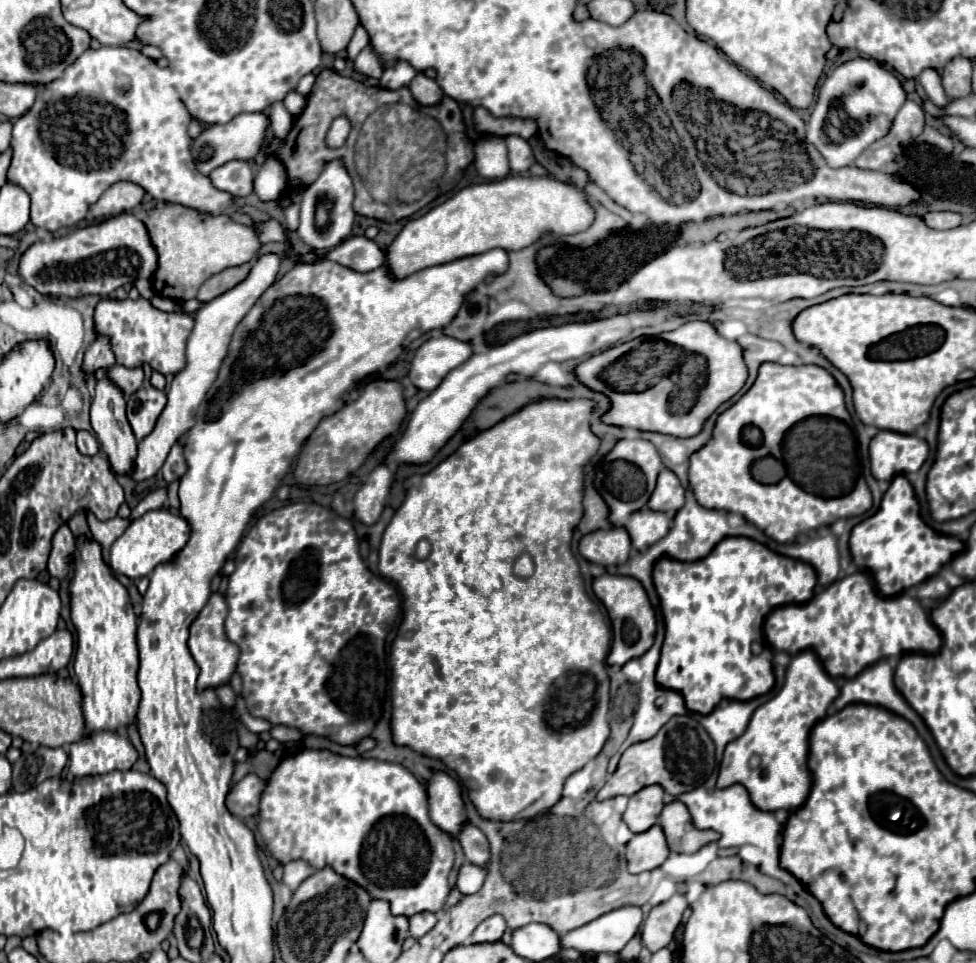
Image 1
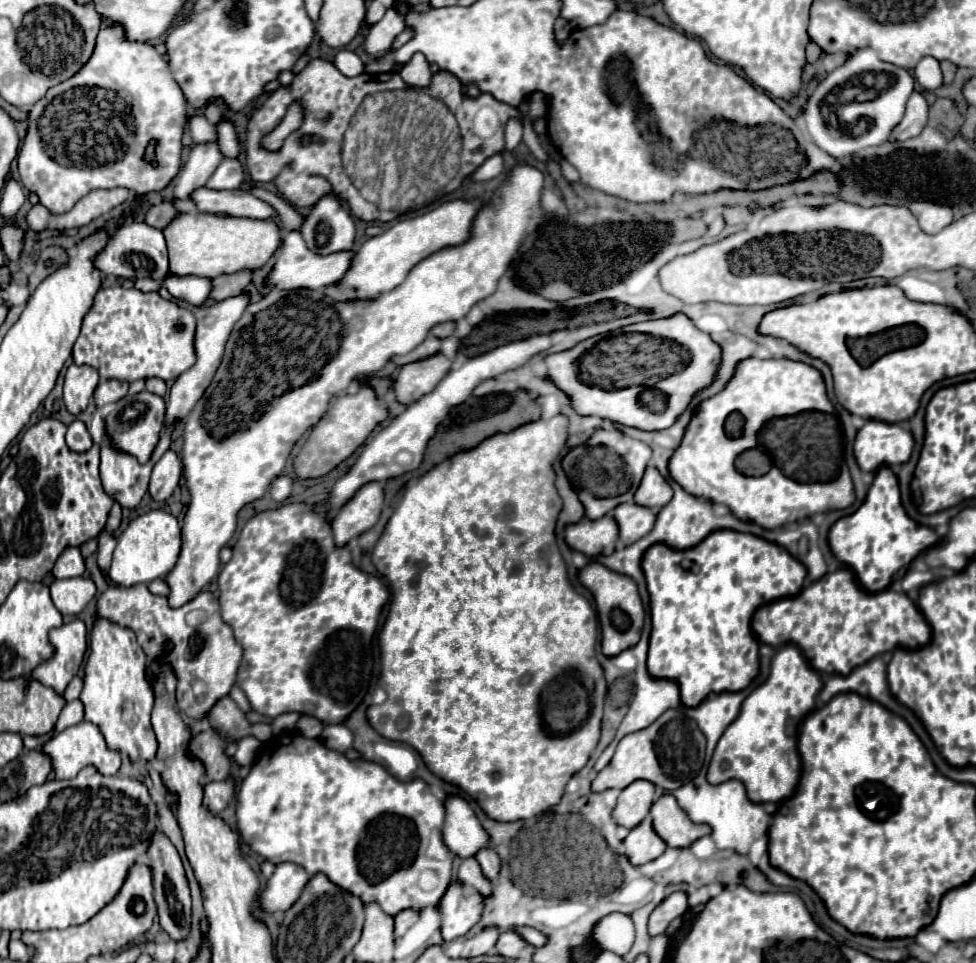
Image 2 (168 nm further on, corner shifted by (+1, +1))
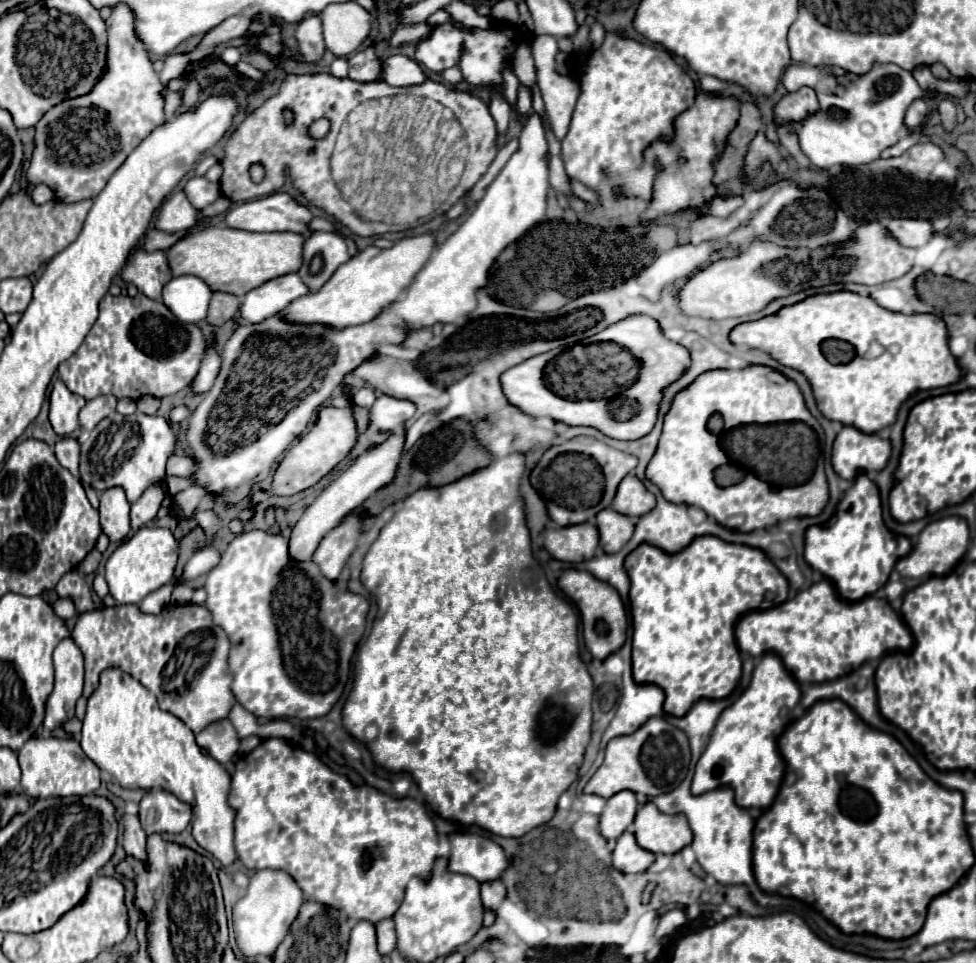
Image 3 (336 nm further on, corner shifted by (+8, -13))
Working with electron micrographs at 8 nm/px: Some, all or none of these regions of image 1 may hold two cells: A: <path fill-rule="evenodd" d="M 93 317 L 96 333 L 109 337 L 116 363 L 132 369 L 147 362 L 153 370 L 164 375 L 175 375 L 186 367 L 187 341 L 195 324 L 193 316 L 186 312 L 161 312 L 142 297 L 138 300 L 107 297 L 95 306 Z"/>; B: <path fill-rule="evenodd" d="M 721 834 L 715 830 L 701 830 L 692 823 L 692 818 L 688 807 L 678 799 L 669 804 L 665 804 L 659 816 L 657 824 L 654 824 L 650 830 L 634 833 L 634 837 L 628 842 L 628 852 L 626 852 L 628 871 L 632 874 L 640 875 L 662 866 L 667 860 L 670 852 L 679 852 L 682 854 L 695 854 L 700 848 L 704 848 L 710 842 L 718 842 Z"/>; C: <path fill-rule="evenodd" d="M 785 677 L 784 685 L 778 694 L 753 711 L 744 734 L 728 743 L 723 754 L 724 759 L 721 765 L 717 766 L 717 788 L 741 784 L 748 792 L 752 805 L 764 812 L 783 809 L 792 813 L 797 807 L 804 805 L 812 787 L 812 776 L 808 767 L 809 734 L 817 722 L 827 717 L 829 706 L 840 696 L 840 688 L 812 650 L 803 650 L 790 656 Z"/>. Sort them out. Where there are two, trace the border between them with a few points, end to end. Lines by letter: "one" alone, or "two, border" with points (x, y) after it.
A: one
B: two, border (658, 822), (663, 831), (667, 846), (671, 850)
C: one

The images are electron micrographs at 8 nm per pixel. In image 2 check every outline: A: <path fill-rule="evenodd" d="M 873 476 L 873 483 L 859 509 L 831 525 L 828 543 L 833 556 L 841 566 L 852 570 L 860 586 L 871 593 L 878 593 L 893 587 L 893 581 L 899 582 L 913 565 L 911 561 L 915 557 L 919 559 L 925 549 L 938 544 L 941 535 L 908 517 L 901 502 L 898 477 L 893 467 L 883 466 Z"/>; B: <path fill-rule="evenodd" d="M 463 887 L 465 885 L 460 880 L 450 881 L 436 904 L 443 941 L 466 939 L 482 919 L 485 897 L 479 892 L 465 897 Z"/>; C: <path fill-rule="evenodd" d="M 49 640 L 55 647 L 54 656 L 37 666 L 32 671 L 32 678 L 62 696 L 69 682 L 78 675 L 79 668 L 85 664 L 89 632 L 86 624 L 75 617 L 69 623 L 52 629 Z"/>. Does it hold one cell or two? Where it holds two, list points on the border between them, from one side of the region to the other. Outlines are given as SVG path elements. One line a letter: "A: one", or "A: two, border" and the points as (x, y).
A: one
B: one
C: one

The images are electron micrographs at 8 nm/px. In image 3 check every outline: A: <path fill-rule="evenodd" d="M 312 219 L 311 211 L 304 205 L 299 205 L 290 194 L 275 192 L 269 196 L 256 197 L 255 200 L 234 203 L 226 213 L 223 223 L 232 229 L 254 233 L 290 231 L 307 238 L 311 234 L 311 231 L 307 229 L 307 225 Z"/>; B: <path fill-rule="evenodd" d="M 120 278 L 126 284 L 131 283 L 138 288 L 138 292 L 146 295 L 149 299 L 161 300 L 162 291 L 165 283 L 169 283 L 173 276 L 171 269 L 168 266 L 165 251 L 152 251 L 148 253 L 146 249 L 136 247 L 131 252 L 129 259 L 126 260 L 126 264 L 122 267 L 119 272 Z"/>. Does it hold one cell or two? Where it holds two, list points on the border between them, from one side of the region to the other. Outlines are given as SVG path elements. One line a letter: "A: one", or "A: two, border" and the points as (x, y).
A: one
B: one

